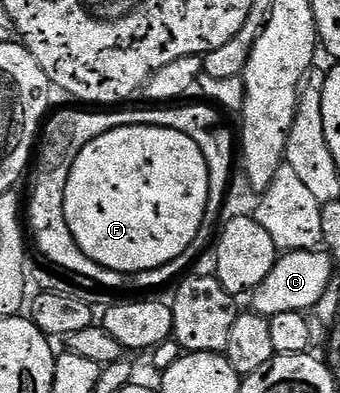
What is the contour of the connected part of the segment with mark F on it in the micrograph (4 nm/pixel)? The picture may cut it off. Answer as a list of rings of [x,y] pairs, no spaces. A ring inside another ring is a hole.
[[[132,125],[131,127],[112,129],[108,133],[96,137],[88,145],[84,145],[80,157],[76,157],[76,161],[68,173],[68,185],[64,189],[64,217],[68,221],[68,229],[72,233],[72,237],[76,237],[76,245],[80,245],[80,249],[89,259],[96,261],[109,271],[121,271],[123,276],[130,277],[137,271],[154,271],[157,267],[166,267],[169,263],[176,262],[193,245],[194,238],[203,234],[202,222],[208,205],[209,192],[208,165],[204,161],[204,153],[200,153],[200,145],[196,145],[196,141],[192,141],[192,137],[167,127]]]

